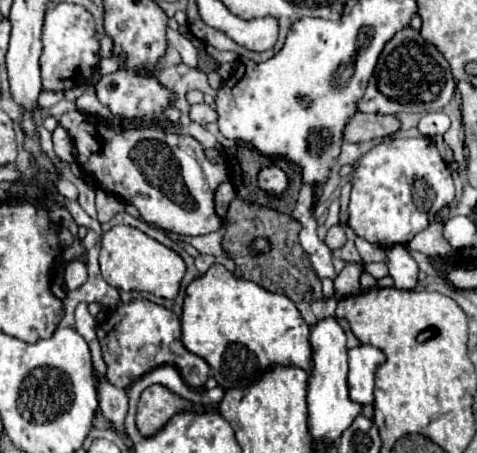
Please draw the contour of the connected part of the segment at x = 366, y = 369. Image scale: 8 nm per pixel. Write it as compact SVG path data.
M356 346L348 350L348 388L350 398L362 406L374 404L374 374L380 364L386 362L386 356L372 346Z

